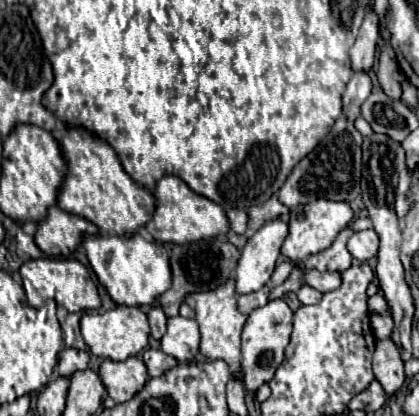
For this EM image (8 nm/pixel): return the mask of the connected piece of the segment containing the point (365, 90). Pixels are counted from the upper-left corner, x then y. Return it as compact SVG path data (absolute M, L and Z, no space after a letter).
M354 70L344 92L344 116L348 120L356 120L360 116L360 106L368 98L370 90L372 90L370 74L364 74L364 70Z

